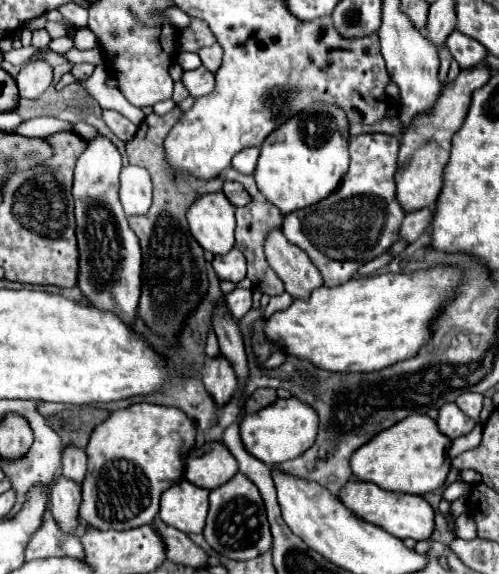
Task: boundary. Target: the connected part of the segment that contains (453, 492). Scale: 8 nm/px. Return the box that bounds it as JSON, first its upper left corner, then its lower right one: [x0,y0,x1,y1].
[443,483,471,502]

